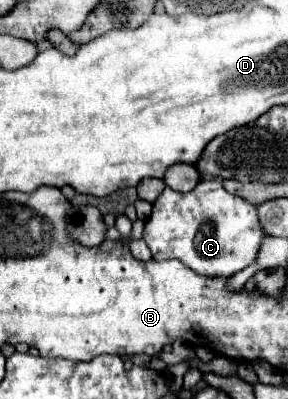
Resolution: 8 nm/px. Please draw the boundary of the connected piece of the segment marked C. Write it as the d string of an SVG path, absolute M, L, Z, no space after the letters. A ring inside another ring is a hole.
M201 179L197 187L187 193L173 191L171 187L163 189L163 193L153 203L153 213L145 223L143 239L149 245L153 259L157 261L179 259L183 265L193 269L197 275L211 277L211 279L227 279L257 261L261 243L267 239L267 233L261 227L259 213L253 203L249 203L247 199L239 195L235 197L227 193L221 179Z

